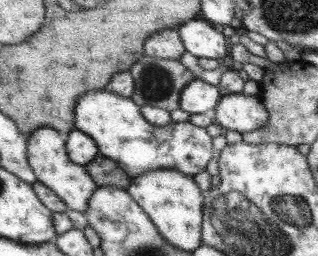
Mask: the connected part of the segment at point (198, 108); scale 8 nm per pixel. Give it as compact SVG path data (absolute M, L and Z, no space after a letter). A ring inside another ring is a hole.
M198 78L188 81L180 93L179 108L194 115L205 113L211 115L213 107L220 99L219 89L216 86L204 83Z

